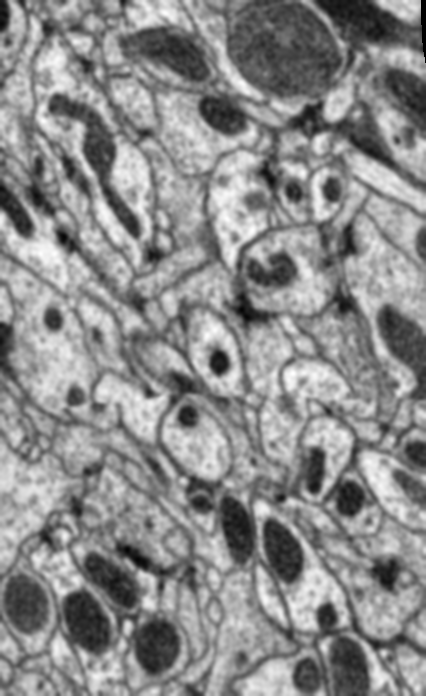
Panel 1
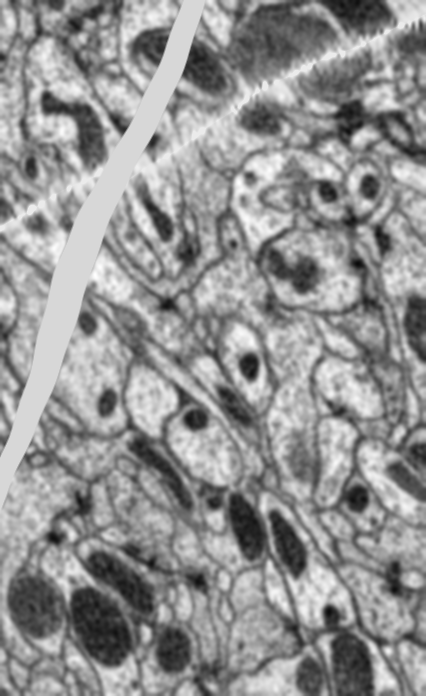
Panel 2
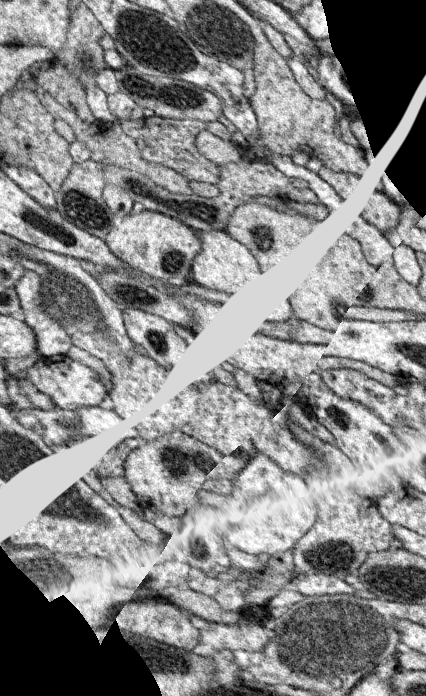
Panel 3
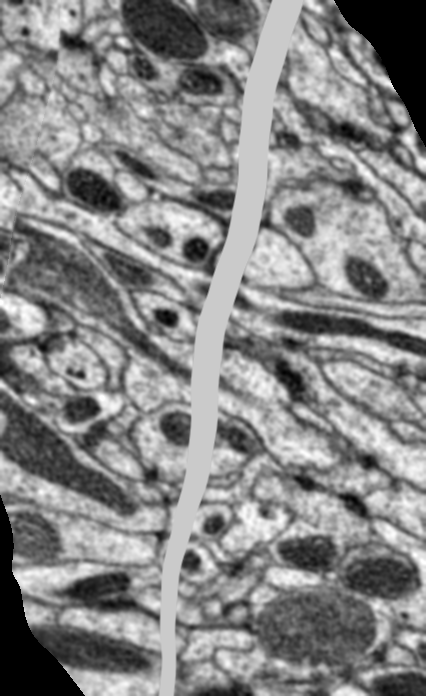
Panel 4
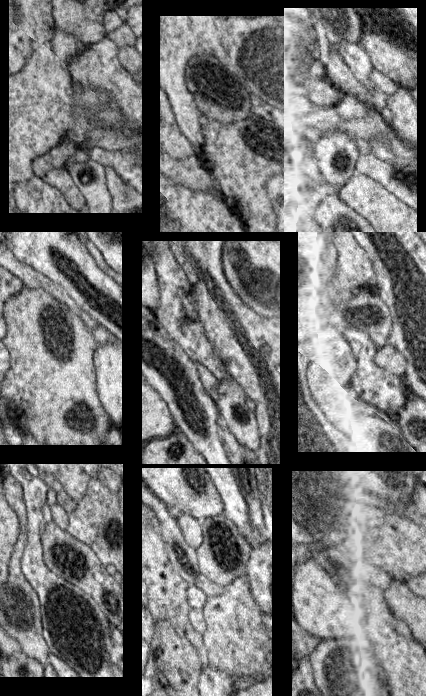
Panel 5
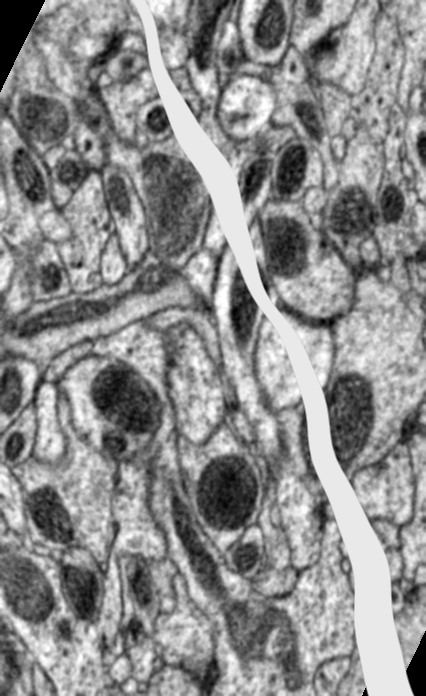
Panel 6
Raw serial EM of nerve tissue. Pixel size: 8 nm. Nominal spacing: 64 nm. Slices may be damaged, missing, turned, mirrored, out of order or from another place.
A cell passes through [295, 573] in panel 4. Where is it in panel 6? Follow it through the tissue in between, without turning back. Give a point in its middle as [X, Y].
[6, 490]

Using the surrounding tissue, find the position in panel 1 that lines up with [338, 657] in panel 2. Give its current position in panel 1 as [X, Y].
[333, 657]

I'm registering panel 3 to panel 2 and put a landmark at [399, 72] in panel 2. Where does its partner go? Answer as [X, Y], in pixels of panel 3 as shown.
[243, 663]

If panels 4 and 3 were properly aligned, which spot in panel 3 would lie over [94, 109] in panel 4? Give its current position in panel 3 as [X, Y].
[83, 128]

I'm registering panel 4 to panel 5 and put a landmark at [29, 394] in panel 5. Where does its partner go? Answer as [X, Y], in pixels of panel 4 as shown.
[355, 209]

